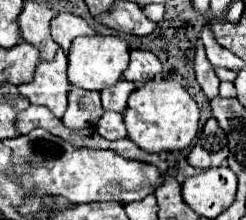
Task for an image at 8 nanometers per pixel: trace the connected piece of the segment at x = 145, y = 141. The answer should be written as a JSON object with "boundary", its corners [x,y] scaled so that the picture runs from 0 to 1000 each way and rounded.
{"boundary":[[[630,359],[541,414],[516,495],[500,514],[516,623],[598,695],[744,686],[768,668],[809,595],[809,486],[785,441],[720,377],[687,359]]]}

